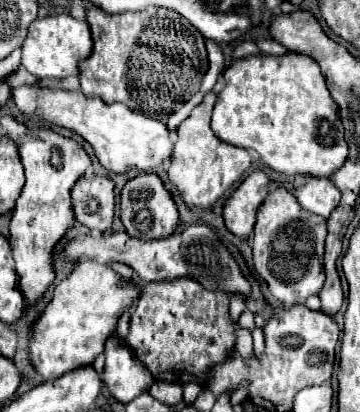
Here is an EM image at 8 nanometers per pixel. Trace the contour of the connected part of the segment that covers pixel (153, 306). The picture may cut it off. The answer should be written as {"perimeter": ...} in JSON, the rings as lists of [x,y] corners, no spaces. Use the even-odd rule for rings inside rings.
{"perimeter":[[[181,276],[167,282],[149,282],[141,290],[135,312],[131,314],[131,328],[125,342],[129,348],[133,348],[137,358],[149,368],[155,380],[177,382],[181,386],[187,382],[205,384],[211,364],[223,360],[235,344],[233,332],[237,324],[231,322],[227,310],[229,310],[229,296],[225,296],[225,292],[207,290],[189,276]]]}

